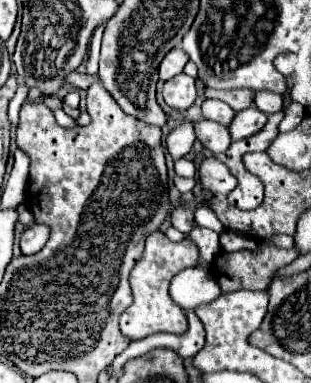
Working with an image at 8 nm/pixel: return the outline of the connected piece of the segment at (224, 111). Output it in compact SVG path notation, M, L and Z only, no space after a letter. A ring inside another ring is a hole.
M205 100L203 102L203 118L207 118L207 120L215 120L219 124L229 126L231 120L233 120L233 116L235 116L233 108L227 106L221 100Z

